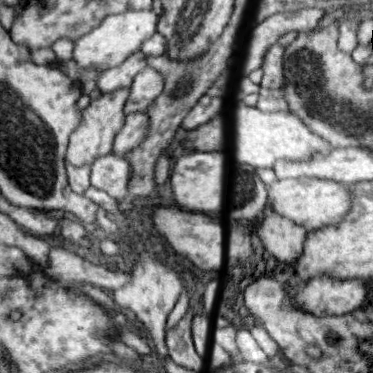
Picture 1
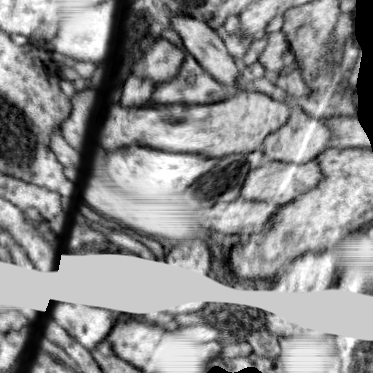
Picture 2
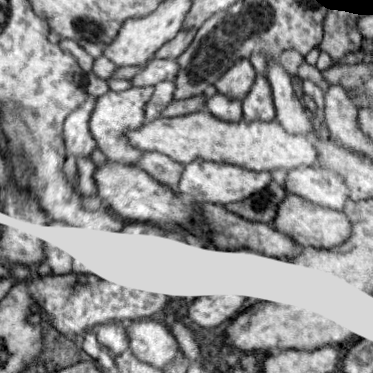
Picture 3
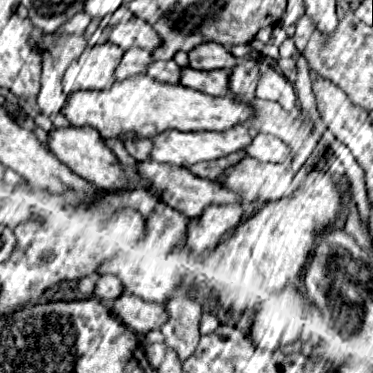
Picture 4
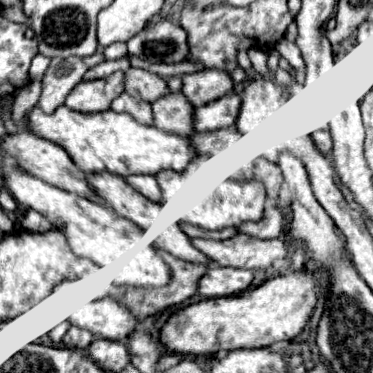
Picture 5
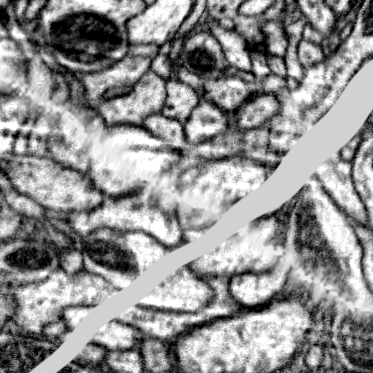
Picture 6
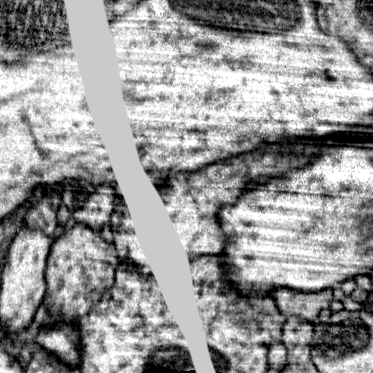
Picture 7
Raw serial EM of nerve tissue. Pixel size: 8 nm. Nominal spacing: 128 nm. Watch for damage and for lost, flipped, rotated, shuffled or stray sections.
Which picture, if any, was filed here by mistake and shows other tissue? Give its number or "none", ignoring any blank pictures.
7

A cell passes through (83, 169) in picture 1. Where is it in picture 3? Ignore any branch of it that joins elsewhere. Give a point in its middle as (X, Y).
(79, 140)

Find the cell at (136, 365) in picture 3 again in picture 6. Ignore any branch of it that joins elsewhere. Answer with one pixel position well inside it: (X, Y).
(128, 364)

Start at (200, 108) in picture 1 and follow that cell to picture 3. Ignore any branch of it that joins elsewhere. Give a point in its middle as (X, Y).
(220, 107)

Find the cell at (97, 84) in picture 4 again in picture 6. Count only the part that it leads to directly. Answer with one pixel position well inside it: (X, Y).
(148, 96)

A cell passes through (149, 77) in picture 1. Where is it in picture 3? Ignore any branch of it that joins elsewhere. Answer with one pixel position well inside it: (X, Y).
(163, 98)

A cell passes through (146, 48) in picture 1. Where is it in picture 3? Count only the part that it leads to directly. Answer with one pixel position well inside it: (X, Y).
(174, 49)

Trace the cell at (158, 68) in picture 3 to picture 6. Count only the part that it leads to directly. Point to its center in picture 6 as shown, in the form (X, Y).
(181, 100)

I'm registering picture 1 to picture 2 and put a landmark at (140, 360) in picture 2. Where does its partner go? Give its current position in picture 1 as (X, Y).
(194, 339)

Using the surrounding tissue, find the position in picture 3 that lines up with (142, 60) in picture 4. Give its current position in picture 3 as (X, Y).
(177, 96)

